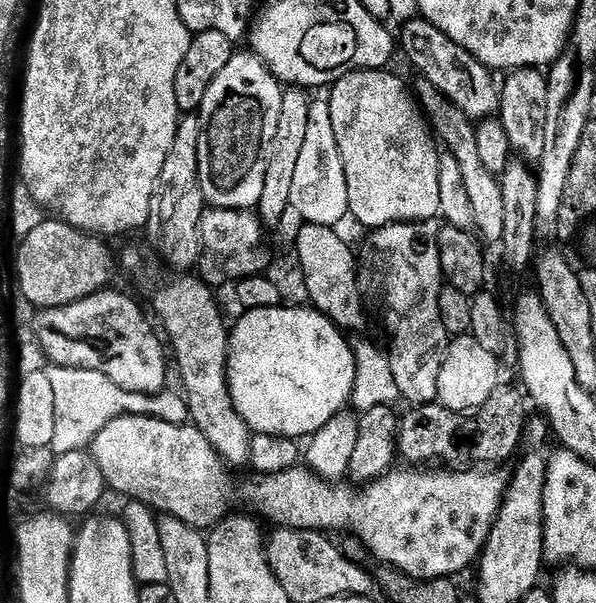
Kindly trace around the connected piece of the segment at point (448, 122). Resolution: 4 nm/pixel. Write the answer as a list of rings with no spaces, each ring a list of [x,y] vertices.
[[[421,79],[418,82],[418,85],[415,85],[415,96],[422,110],[431,118],[431,128],[436,140],[444,146],[448,153],[455,155],[455,161],[459,163],[459,175],[463,179],[467,199],[471,199],[473,226],[479,234],[480,240],[485,243],[488,241],[501,242],[503,226],[506,221],[503,191],[499,177],[483,167],[482,157],[479,155],[478,140],[476,139],[477,125],[474,118],[456,109],[430,81]]]

